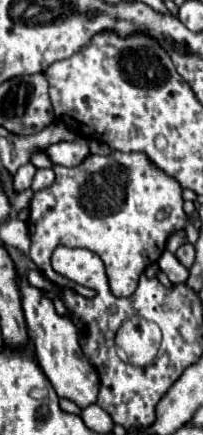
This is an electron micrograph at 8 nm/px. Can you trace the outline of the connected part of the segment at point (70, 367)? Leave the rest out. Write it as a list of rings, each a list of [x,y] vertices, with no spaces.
[[[27,273],[19,279],[19,291],[21,291],[21,301],[23,301],[23,311],[25,311],[25,321],[31,333],[31,341],[35,345],[35,355],[39,361],[39,367],[43,369],[45,377],[51,381],[53,389],[57,391],[59,397],[75,401],[81,409],[97,401],[97,391],[99,391],[99,379],[95,369],[89,365],[85,359],[81,347],[79,347],[79,333],[73,321],[67,315],[59,315],[55,311],[53,301],[37,287],[31,287],[27,281]]]

